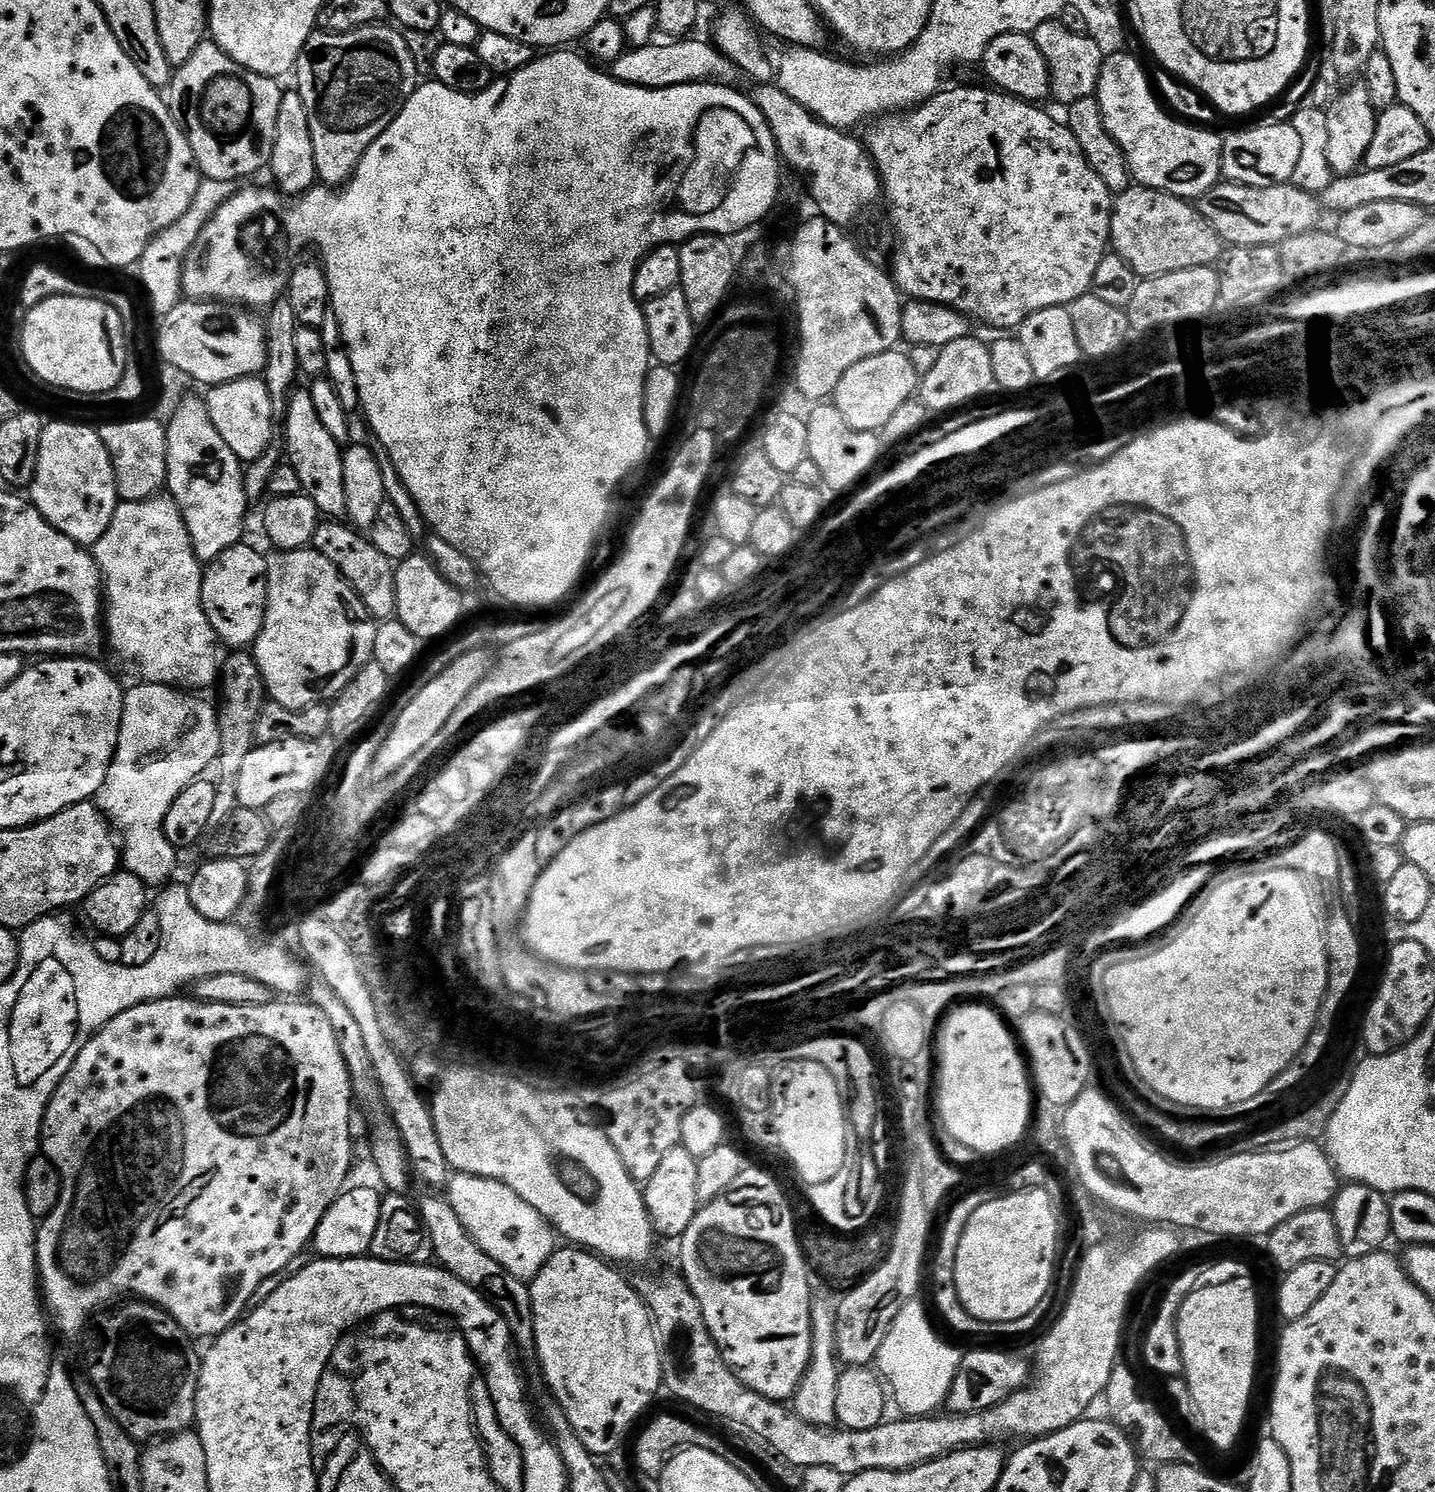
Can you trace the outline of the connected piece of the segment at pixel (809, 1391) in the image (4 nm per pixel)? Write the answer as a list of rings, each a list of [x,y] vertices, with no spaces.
[[[813,1299],[810,1310],[810,1322],[812,1323],[812,1357],[806,1366],[806,1374],[802,1374],[802,1382],[796,1387],[796,1394],[790,1401],[792,1411],[802,1418],[802,1422],[813,1424],[816,1428],[832,1428],[837,1423],[836,1407],[838,1406],[838,1382],[842,1364],[837,1359],[835,1344],[835,1324],[837,1305],[828,1300]]]

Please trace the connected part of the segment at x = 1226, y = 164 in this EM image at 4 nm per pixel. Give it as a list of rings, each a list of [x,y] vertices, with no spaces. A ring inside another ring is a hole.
[[[1291,122],[1284,124],[1256,124],[1253,128],[1244,128],[1241,132],[1232,132],[1222,140],[1220,150],[1220,166],[1225,181],[1246,186],[1274,186],[1275,184],[1289,183],[1298,167],[1298,154],[1302,151],[1302,141],[1298,139],[1298,130],[1294,130]]]

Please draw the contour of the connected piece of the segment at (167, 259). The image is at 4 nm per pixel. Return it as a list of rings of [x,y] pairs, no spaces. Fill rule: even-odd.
[[[201,179],[198,194],[194,194],[194,202],[190,202],[190,210],[174,222],[174,226],[162,229],[146,246],[138,265],[140,271],[140,284],[157,312],[157,317],[163,318],[178,306],[182,299],[184,287],[182,286],[182,270],[184,269],[184,255],[194,246],[198,234],[210,222],[212,215],[232,197],[234,191],[233,181]]]

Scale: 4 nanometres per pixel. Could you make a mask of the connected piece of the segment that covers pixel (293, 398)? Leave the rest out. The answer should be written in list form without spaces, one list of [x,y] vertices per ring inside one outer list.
[[[308,390],[292,392],[288,402],[288,412],[282,419],[282,425],[284,425],[282,448],[286,453],[287,463],[291,464],[294,470],[298,470],[301,493],[314,502],[321,517],[347,517],[346,486],[342,479],[342,458],[344,457],[342,446],[322,426]]]

